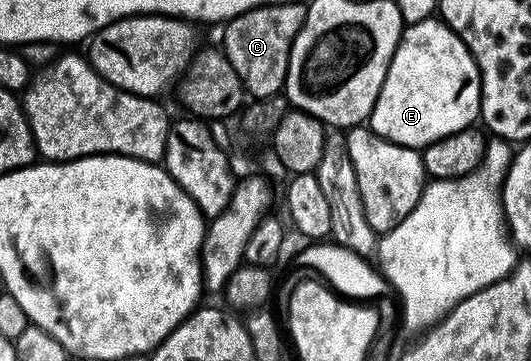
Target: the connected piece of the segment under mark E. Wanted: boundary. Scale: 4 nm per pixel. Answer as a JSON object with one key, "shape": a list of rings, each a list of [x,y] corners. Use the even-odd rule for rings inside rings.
{"shape":[[[430,17],[406,26],[397,43],[397,51],[393,51],[381,91],[371,108],[370,129],[386,141],[422,151],[429,143],[445,139],[445,135],[472,128],[480,120],[480,111],[481,75],[469,47],[465,47],[461,38],[442,19]]]}

